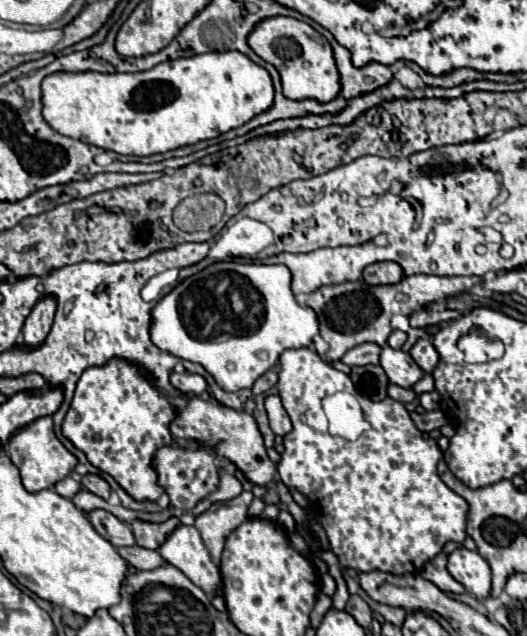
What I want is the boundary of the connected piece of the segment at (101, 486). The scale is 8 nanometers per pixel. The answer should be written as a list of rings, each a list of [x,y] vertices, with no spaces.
[[[84,475],[82,477],[82,487],[88,489],[88,491],[92,491],[94,495],[106,499],[106,501],[110,497],[110,485],[100,475]]]

